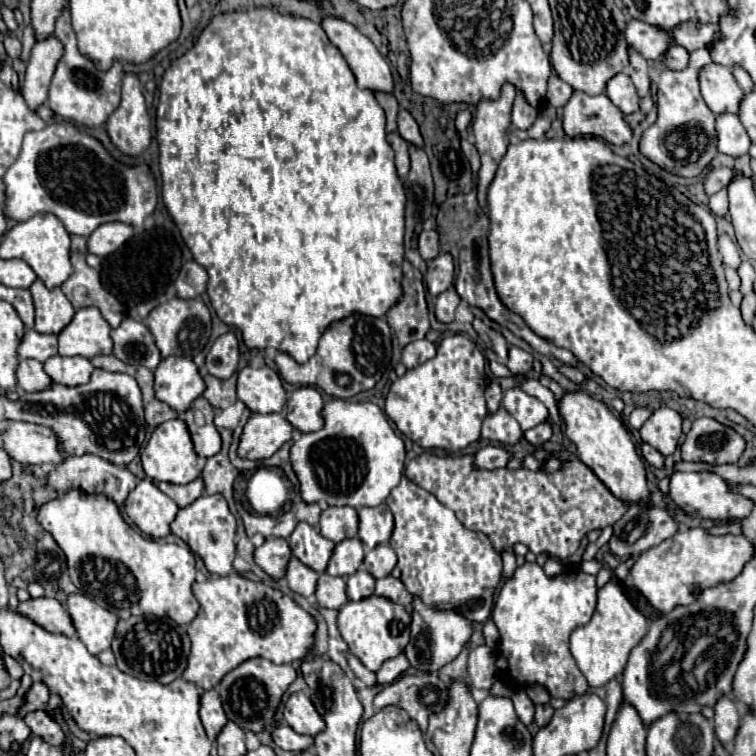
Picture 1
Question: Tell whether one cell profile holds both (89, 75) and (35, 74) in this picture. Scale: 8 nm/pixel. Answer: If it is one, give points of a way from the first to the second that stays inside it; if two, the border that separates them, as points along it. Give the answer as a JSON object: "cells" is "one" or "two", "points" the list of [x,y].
{"cells":"two","points":[[46,104],[52,77],[54,76],[58,61],[60,61],[63,55],[63,45],[56,39],[54,34]]}

